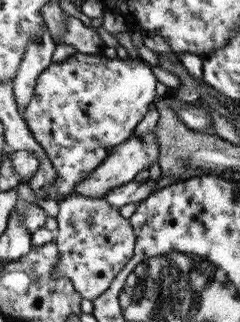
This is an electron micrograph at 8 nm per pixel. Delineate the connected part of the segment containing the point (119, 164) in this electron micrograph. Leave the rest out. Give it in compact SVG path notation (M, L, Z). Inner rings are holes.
M151 131L142 136L131 136L127 141L114 147L114 150L103 159L103 163L95 169L95 172L76 186L75 195L83 195L90 199L103 199L119 186L134 182L144 170L149 171L152 165L159 162L160 154L161 147L159 147L158 136L155 135L155 132Z

